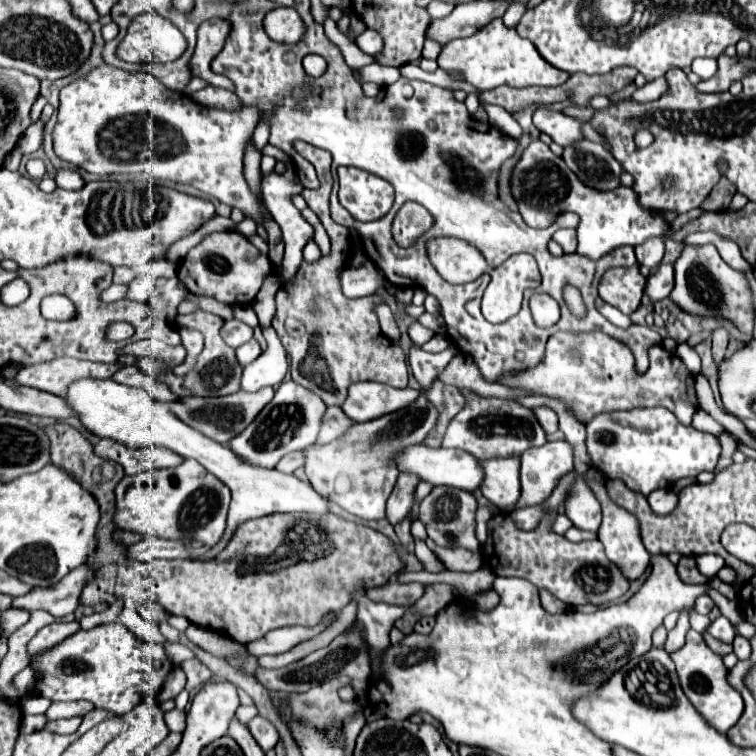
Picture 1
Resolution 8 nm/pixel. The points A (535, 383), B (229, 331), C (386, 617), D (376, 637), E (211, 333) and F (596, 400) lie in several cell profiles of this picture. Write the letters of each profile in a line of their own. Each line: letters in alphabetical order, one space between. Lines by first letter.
A F
B
C D
E

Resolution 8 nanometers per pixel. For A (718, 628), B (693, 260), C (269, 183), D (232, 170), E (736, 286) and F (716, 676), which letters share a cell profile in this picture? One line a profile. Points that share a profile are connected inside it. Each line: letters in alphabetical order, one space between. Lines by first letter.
A
B E
C
D
F

